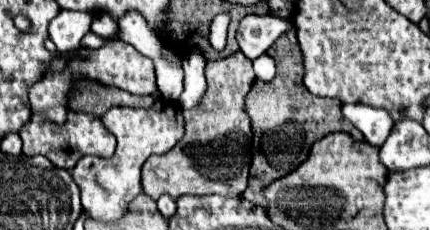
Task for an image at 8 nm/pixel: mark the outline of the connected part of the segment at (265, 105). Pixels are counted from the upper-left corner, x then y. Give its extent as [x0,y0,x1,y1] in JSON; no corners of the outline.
[243,29,363,207]

